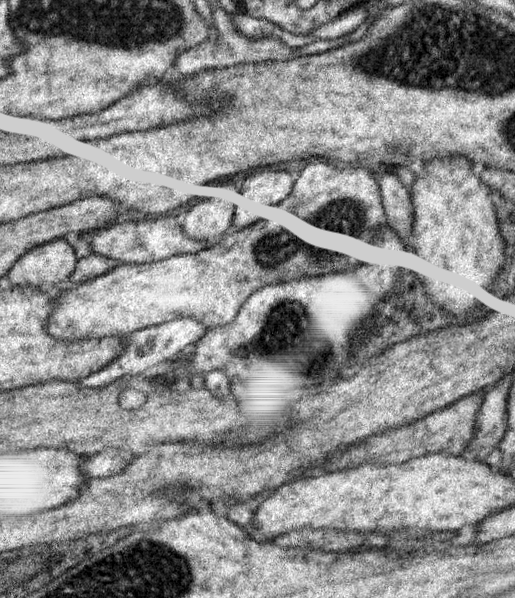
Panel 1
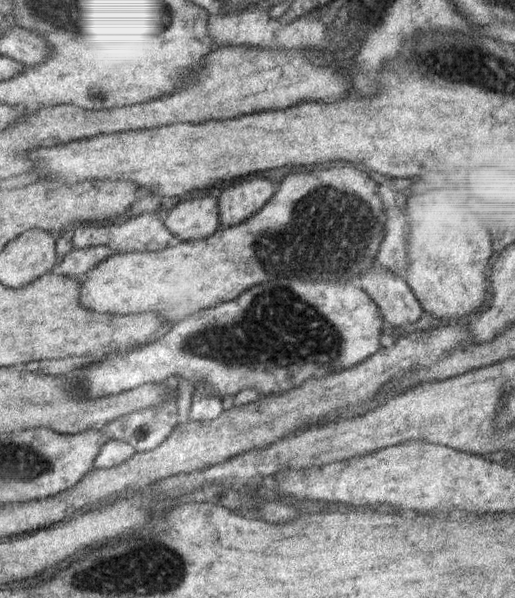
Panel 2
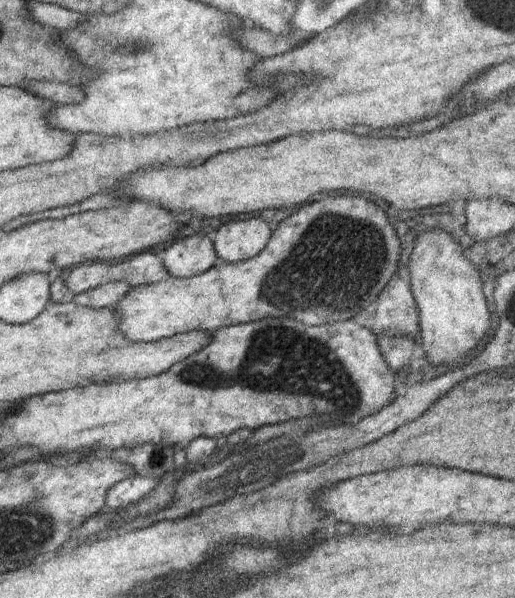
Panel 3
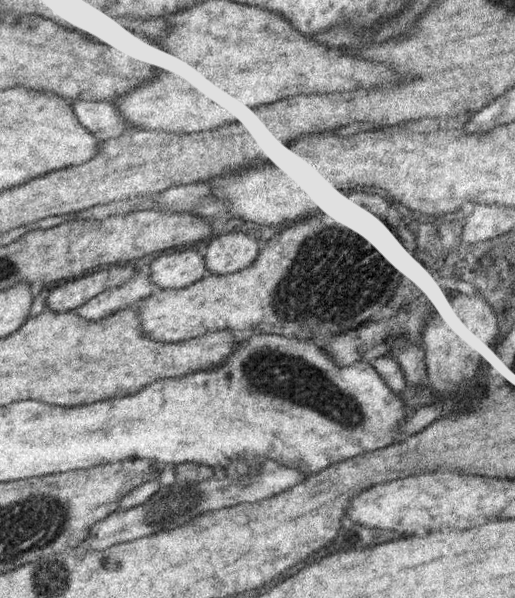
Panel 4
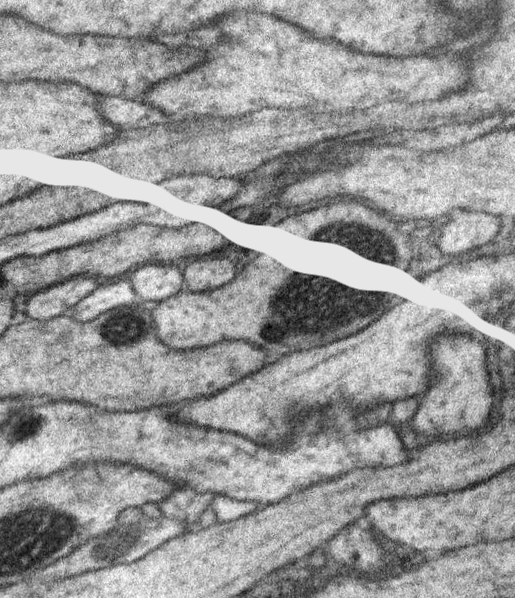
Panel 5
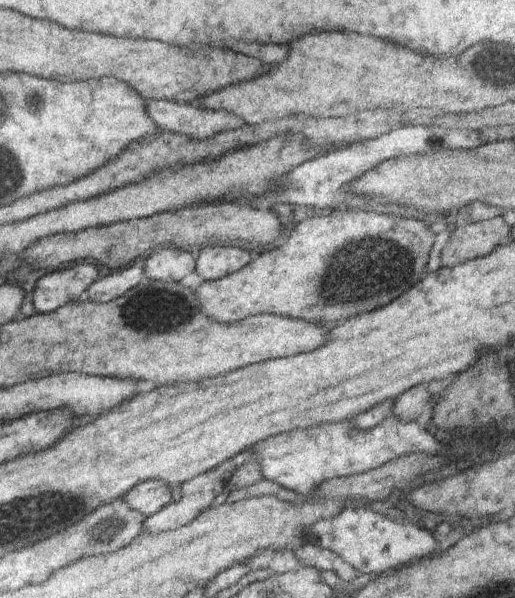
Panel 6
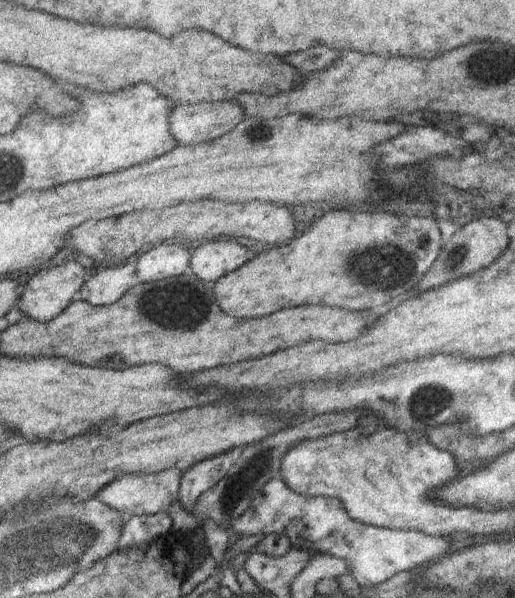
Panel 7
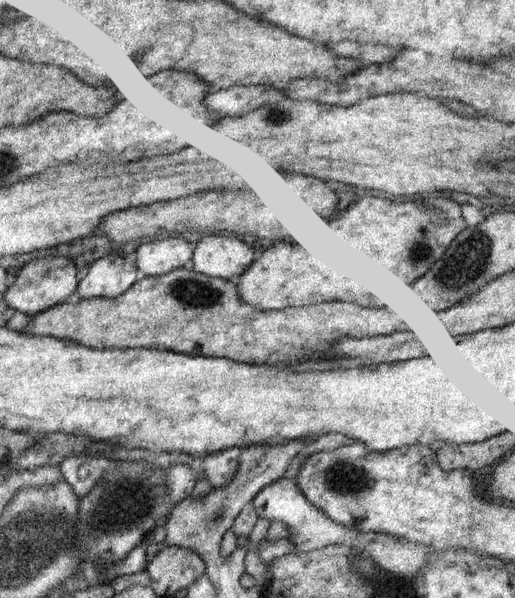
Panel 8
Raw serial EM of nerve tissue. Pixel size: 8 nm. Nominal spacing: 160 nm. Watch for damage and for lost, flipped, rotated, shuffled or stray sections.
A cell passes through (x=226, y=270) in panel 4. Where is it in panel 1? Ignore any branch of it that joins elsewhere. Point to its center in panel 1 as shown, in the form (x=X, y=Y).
(x=267, y=189)

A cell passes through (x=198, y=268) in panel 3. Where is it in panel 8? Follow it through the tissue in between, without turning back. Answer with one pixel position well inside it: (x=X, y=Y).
(x=165, y=255)

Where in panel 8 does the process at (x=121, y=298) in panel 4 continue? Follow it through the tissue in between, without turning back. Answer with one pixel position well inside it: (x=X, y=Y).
(x=107, y=279)

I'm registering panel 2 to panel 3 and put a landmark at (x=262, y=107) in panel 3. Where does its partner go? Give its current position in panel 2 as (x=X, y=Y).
(x=268, y=81)

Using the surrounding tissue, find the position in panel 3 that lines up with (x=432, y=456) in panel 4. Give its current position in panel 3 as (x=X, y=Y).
(x=434, y=454)

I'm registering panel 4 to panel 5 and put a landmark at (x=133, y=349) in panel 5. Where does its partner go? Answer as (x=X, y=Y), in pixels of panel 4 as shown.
(x=145, y=341)

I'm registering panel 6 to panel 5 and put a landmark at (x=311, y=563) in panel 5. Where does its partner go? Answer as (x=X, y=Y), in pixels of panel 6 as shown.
(x=326, y=553)

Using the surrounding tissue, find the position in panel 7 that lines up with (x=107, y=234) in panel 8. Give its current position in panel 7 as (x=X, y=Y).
(x=103, y=238)

